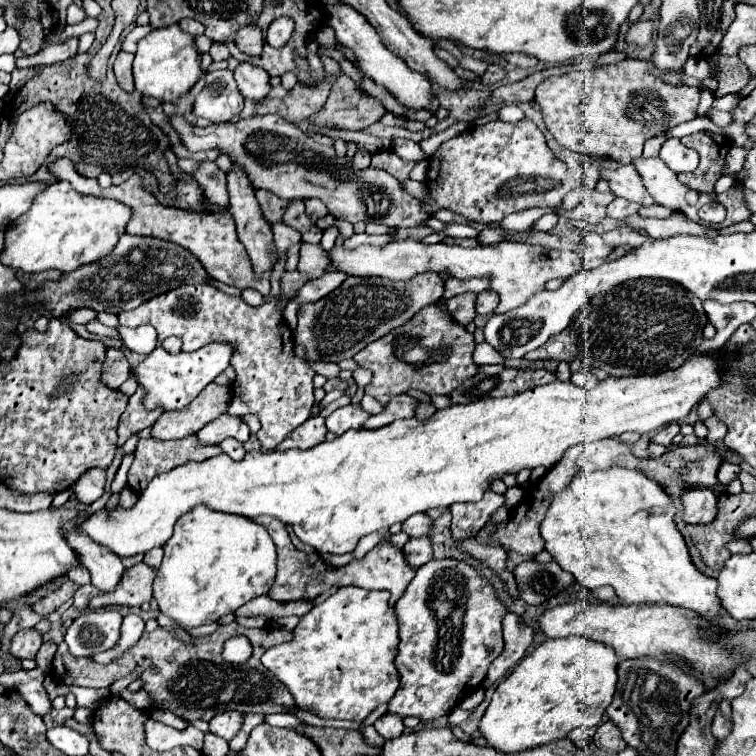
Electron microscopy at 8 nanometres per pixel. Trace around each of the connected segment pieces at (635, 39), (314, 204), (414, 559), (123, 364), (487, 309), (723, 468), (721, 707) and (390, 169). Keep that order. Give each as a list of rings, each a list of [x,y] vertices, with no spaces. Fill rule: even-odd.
[[[638,22],[630,28],[626,40],[640,46],[647,45],[652,39],[652,22]]]
[[[306,200],[304,202],[306,204],[306,214],[310,216],[310,220],[318,220],[318,218],[324,218],[326,214],[328,214],[328,210],[326,210],[326,206],[320,202],[320,200]]]
[[[424,536],[422,538],[412,538],[404,544],[402,552],[404,552],[404,556],[406,556],[406,560],[412,568],[420,568],[422,564],[426,564],[432,558],[432,544]]]
[[[108,348],[106,350],[106,360],[102,364],[102,372],[100,372],[100,384],[112,390],[118,390],[120,384],[128,378],[128,360],[122,354],[122,350],[114,350]]]
[[[484,290],[476,298],[476,312],[478,314],[492,314],[498,306],[498,296],[492,290]]]
[[[722,462],[718,468],[718,482],[720,484],[730,484],[730,480],[734,480],[740,474],[740,466],[732,464],[732,462]]]
[[[722,700],[718,704],[718,710],[714,714],[712,720],[712,734],[716,736],[716,740],[724,740],[728,736],[732,728],[732,720],[730,720],[730,700]]]
[[[392,150],[378,152],[372,156],[372,168],[382,168],[388,174],[392,174],[396,180],[406,180],[410,170],[414,168],[414,162],[406,162],[400,156],[396,156]]]

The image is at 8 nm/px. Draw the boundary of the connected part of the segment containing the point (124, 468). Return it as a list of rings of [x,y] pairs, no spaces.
[[[134,453],[127,454],[123,457],[122,463],[111,484],[112,493],[119,493],[127,485],[127,474],[134,460]]]

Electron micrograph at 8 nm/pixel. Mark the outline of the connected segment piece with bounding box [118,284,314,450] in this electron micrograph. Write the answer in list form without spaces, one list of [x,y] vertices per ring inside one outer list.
[[[198,284],[170,290],[136,310],[118,314],[118,318],[120,326],[126,328],[150,322],[150,326],[156,328],[160,342],[168,336],[178,336],[184,352],[194,352],[210,342],[232,344],[234,354],[230,366],[236,370],[236,380],[230,386],[232,400],[228,414],[258,414],[262,428],[256,436],[262,450],[274,450],[294,428],[310,418],[310,408],[314,404],[314,370],[294,356],[292,334],[286,322],[282,322],[280,308],[274,302],[252,308],[242,298],[228,296],[210,284]]]

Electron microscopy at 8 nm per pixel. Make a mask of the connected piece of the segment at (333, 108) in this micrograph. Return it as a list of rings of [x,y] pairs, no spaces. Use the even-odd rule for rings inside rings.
[[[338,74],[332,84],[328,102],[320,112],[310,116],[318,126],[334,124],[340,130],[366,130],[386,114],[380,100],[364,94],[358,84],[346,74]]]

